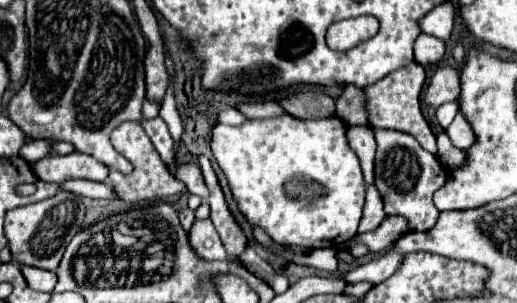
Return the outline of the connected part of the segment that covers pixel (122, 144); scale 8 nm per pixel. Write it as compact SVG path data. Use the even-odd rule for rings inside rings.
M131 120L131 122L123 122L119 124L113 132L111 132L111 144L113 148L123 154L131 164L133 164L133 174L122 175L117 171L110 171L108 178L113 186L113 192L115 192L115 198L117 200L123 200L123 202L129 202L133 206L137 206L139 202L161 202L161 200L167 200L171 196L179 196L179 194L185 194L187 192L187 186L183 182L179 182L167 168L167 164L161 160L159 152L155 150L153 142L149 140L149 136L145 134L143 126L137 122L137 120Z

